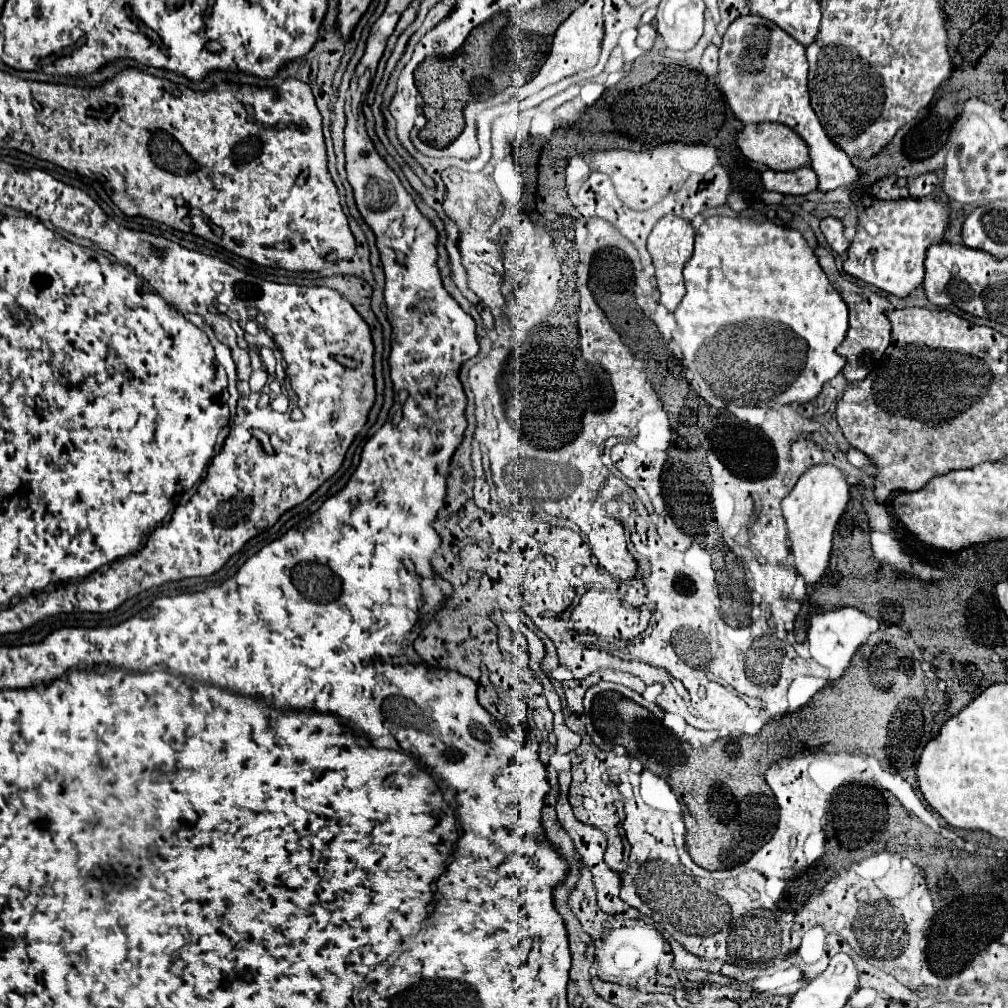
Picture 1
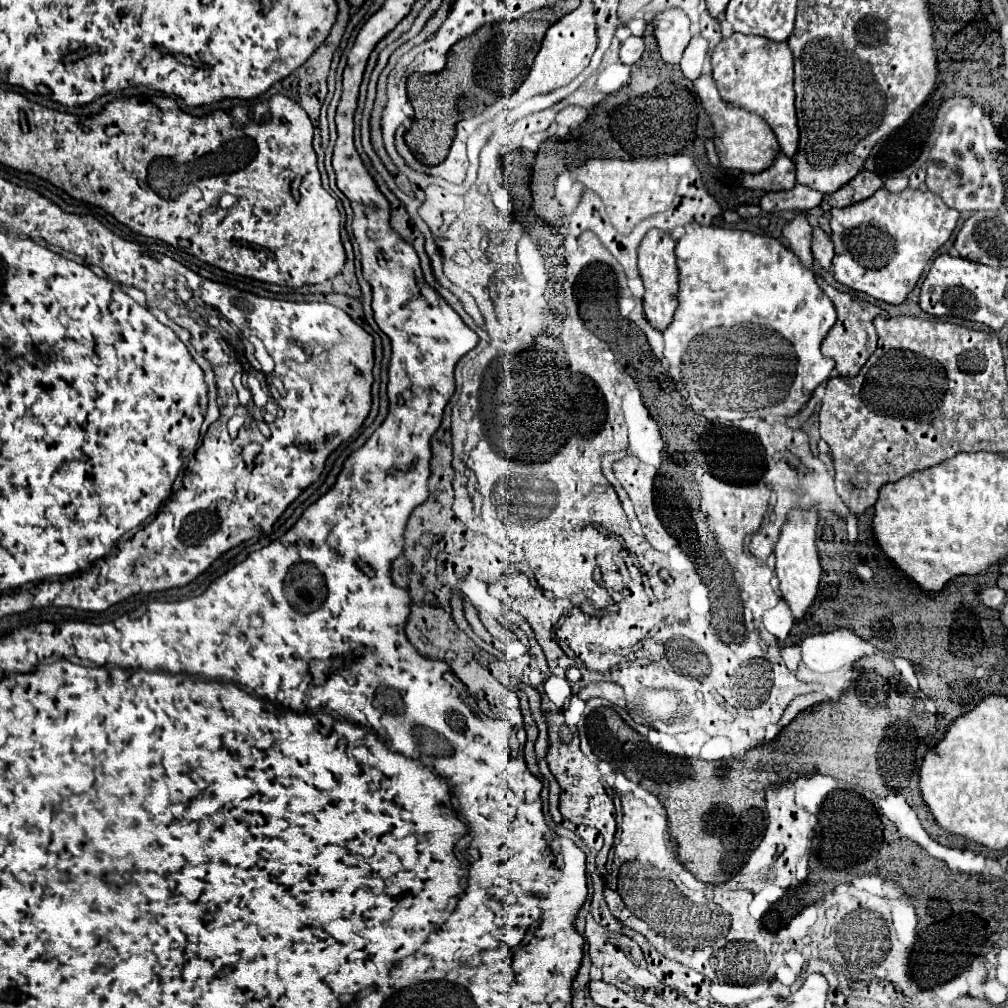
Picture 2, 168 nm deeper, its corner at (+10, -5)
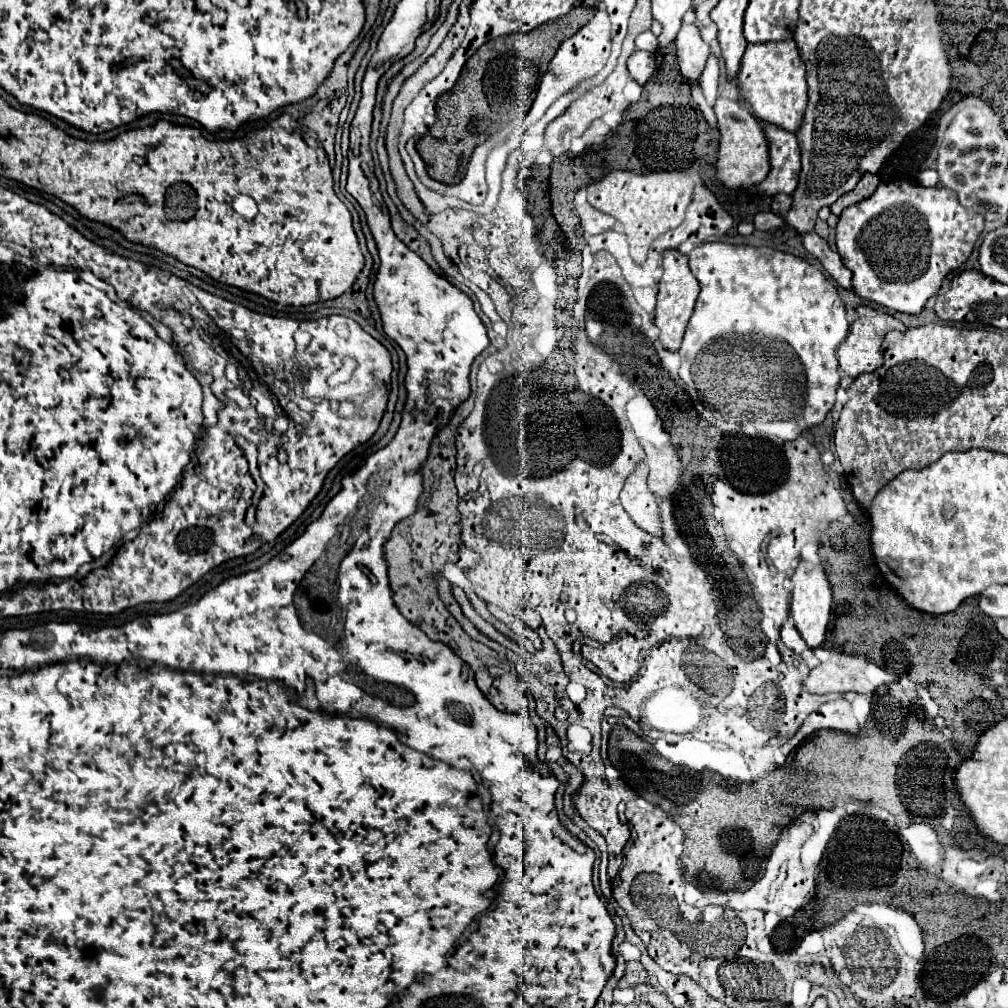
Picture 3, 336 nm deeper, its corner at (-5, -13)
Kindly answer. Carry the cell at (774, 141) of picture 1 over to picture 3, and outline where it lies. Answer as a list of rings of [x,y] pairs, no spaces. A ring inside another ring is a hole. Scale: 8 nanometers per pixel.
[[[717,98],[715,116],[719,126],[719,136],[721,136],[717,164],[715,164],[717,178],[727,188],[749,188],[763,182],[763,178],[769,172],[769,148],[759,120],[747,108],[743,108],[743,104],[727,98]]]

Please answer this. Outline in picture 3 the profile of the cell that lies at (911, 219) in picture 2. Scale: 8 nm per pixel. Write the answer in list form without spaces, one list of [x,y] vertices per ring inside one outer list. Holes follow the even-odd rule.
[[[899,178],[893,182],[881,182],[869,198],[847,206],[841,212],[835,228],[835,244],[843,264],[853,272],[853,292],[857,296],[897,312],[919,314],[925,302],[941,290],[945,276],[967,262],[983,228],[985,220],[963,208],[955,192],[949,188],[925,188],[915,180]]]

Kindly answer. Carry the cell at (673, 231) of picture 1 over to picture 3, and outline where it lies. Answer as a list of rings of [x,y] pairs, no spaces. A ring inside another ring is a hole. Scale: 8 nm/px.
[[[667,250],[663,254],[663,276],[659,282],[659,294],[657,294],[657,308],[655,308],[655,326],[659,328],[659,342],[665,350],[677,352],[683,340],[685,326],[693,314],[693,306],[699,294],[699,282],[691,274],[687,266],[687,256],[683,256],[679,250]]]

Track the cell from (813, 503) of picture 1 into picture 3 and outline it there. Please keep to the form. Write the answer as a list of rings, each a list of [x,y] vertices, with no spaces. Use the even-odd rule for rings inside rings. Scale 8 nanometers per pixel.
[[[801,562],[793,576],[793,592],[791,592],[791,618],[795,622],[795,628],[799,630],[801,638],[807,642],[809,648],[817,648],[823,644],[825,640],[825,632],[827,632],[827,624],[829,624],[829,614],[831,614],[831,586],[827,582],[825,572],[821,570],[821,566],[817,566],[815,570],[807,570],[805,564]]]

